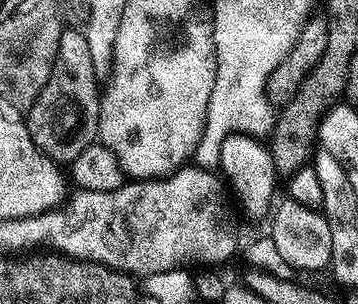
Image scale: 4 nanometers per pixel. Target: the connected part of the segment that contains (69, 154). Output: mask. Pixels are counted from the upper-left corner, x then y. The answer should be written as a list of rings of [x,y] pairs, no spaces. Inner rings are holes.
[[[77,27],[62,28],[59,51],[51,67],[50,78],[38,98],[27,110],[27,124],[31,139],[50,159],[58,163],[72,163],[83,147],[98,140],[97,128],[101,118],[102,92],[97,91],[99,78],[91,64],[91,50],[84,32]]]

